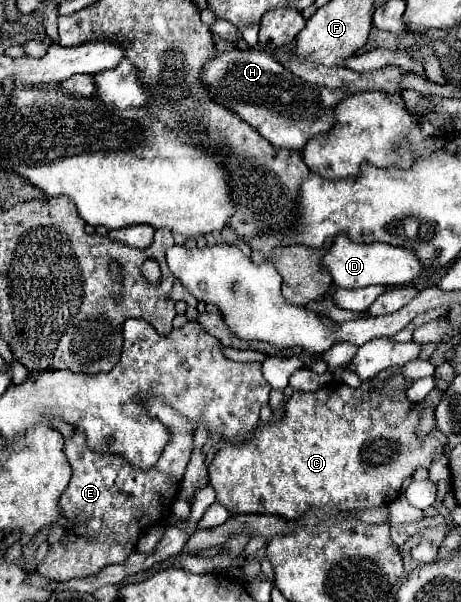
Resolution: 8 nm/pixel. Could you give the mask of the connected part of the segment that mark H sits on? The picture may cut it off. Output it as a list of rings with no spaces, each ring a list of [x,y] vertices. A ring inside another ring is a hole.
[[[232,50],[232,52],[222,52],[216,54],[208,64],[202,66],[200,80],[206,86],[210,98],[216,104],[222,104],[230,112],[238,114],[240,120],[250,124],[254,130],[258,130],[274,148],[286,148],[286,150],[296,150],[302,152],[314,136],[326,136],[332,132],[336,124],[334,108],[348,96],[346,90],[332,90],[332,88],[320,88],[314,84],[306,84],[300,78],[292,76],[282,64],[278,64],[270,54],[260,52],[260,50]]]

